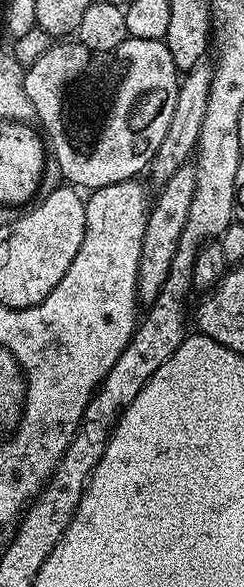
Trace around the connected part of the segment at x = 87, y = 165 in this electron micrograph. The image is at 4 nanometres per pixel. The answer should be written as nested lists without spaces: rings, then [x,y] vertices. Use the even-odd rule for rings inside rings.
[[[126,38],[116,49],[108,53],[95,55],[84,44],[77,41],[58,41],[49,46],[42,56],[25,68],[24,89],[28,93],[28,101],[32,101],[32,109],[36,109],[39,124],[48,144],[49,154],[58,162],[57,170],[67,184],[75,188],[93,189],[104,185],[116,185],[116,181],[133,179],[141,176],[149,168],[154,159],[156,149],[160,149],[160,141],[164,141],[164,133],[168,133],[168,121],[172,121],[172,109],[176,109],[176,93],[180,82],[178,66],[172,61],[172,53],[168,53],[165,42],[161,39],[132,39]]]

